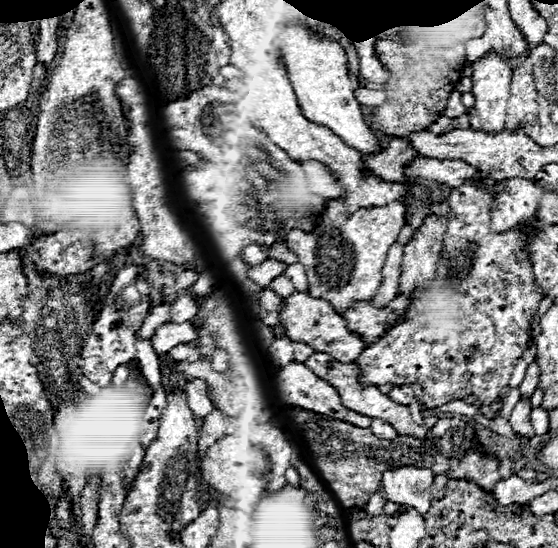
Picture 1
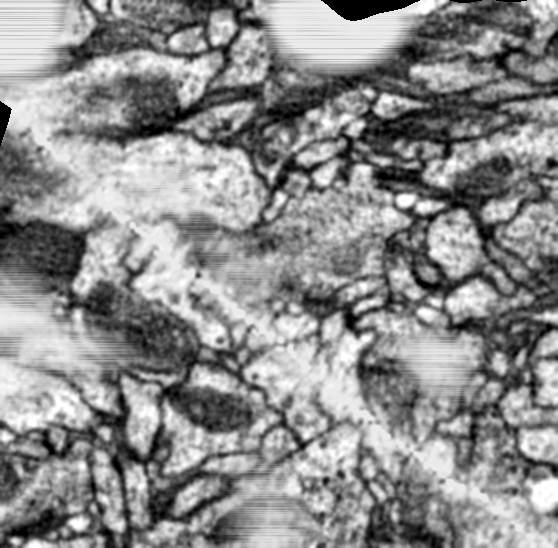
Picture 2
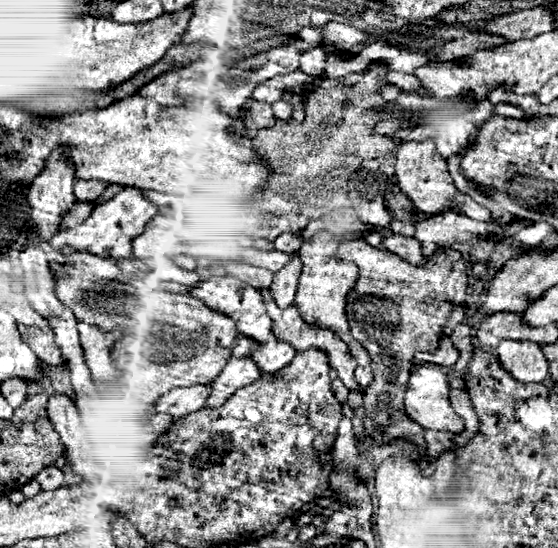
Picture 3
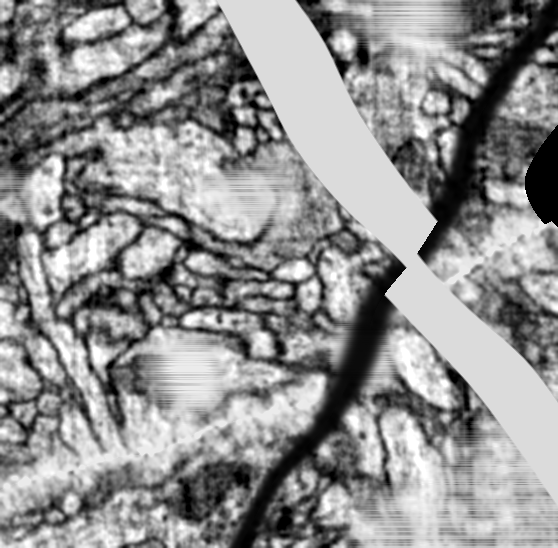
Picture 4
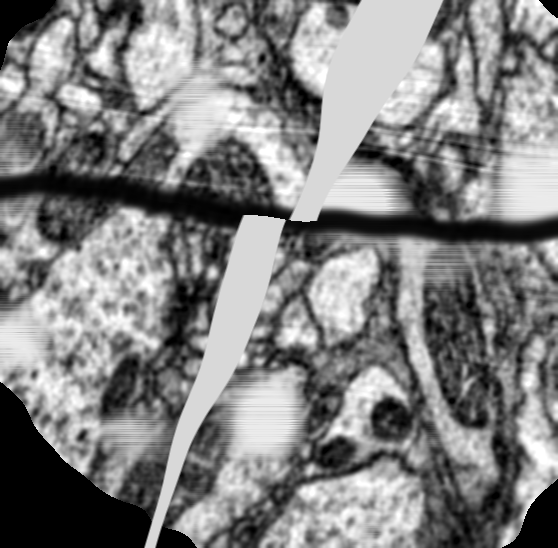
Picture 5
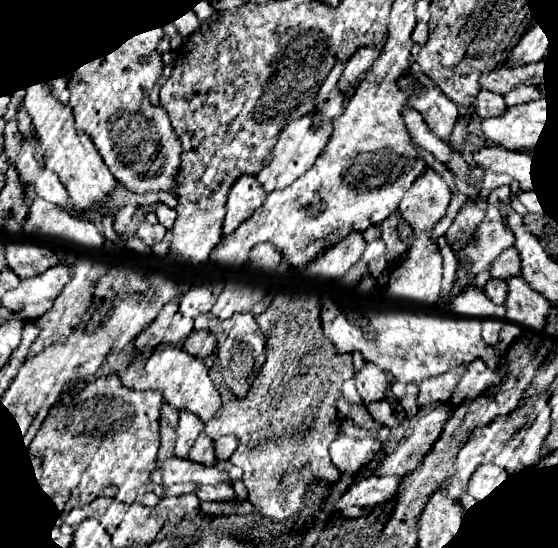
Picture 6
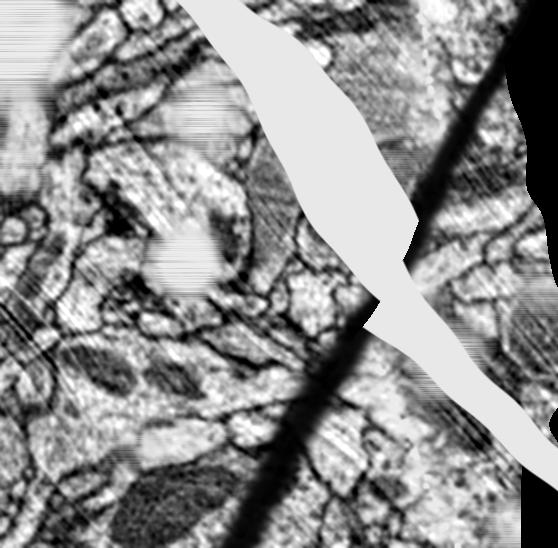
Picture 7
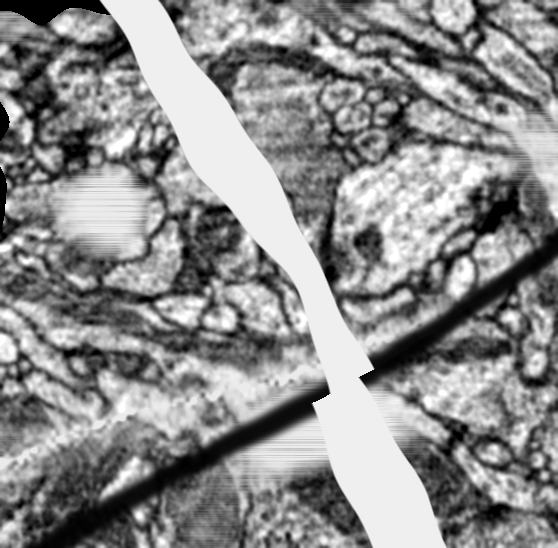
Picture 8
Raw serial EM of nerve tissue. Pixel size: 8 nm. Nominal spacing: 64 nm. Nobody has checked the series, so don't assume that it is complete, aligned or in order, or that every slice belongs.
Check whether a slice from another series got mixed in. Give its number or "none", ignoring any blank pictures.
5

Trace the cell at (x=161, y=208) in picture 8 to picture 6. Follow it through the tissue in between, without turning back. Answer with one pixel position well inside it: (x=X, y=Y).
(x=190, y=428)

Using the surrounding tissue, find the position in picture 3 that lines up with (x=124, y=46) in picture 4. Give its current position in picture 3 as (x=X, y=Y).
(x=153, y=33)

